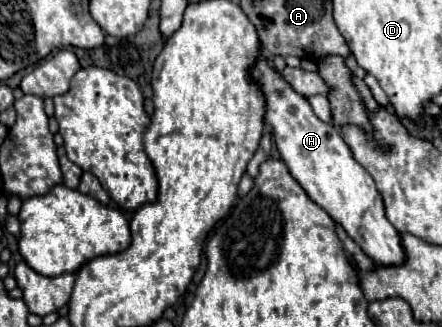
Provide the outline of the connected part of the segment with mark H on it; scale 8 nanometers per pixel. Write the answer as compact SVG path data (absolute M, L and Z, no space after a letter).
M265 57L253 67L253 77L261 83L267 99L265 125L271 127L281 161L289 167L293 179L307 191L329 217L339 223L347 235L373 259L379 267L403 265L407 255L401 241L401 233L389 223L385 215L383 197L377 191L373 177L353 159L349 145L343 141L341 131L333 123L323 123L307 103L307 99L295 93L285 79L267 65Z

